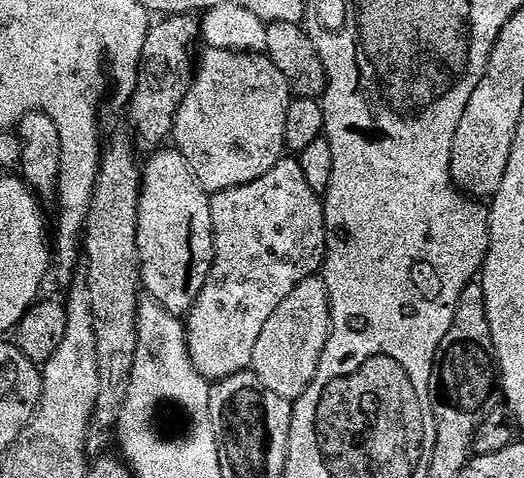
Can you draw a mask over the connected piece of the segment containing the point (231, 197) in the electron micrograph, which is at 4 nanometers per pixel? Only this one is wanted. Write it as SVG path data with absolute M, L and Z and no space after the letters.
M291 157L281 158L279 164L266 172L266 176L250 184L211 195L214 260L198 300L186 315L190 360L203 378L219 380L245 373L252 365L254 344L258 344L266 320L278 312L282 300L286 300L298 284L321 273L328 248L324 204L321 195L306 184L306 172L302 172L299 161Z

